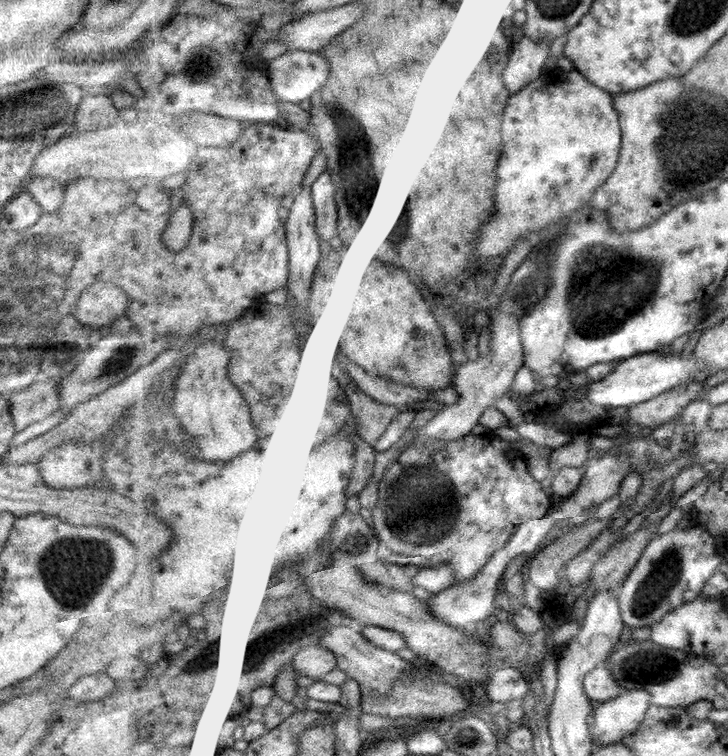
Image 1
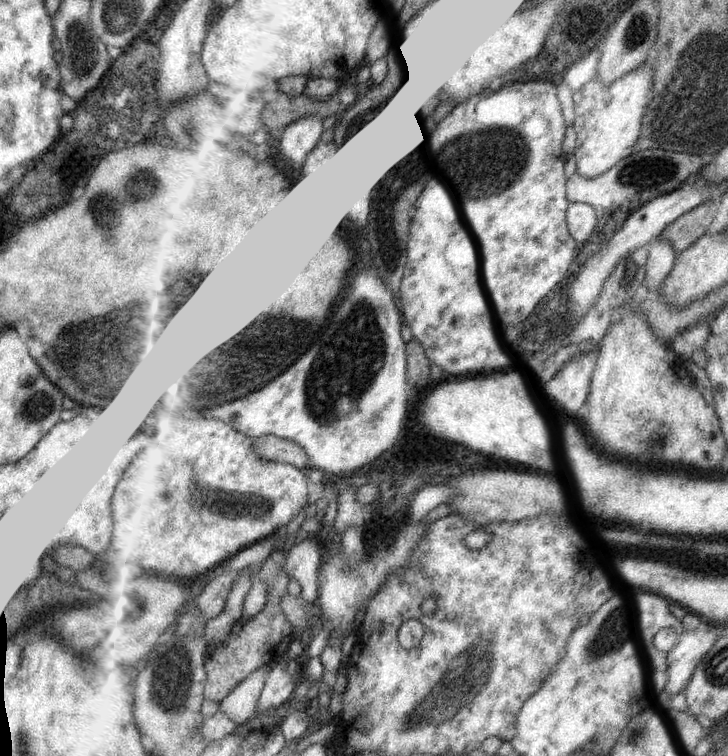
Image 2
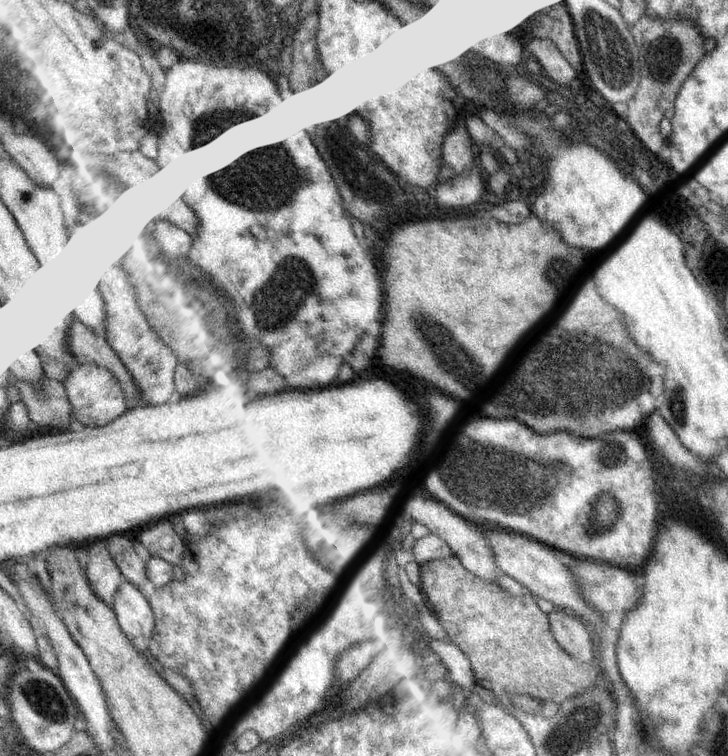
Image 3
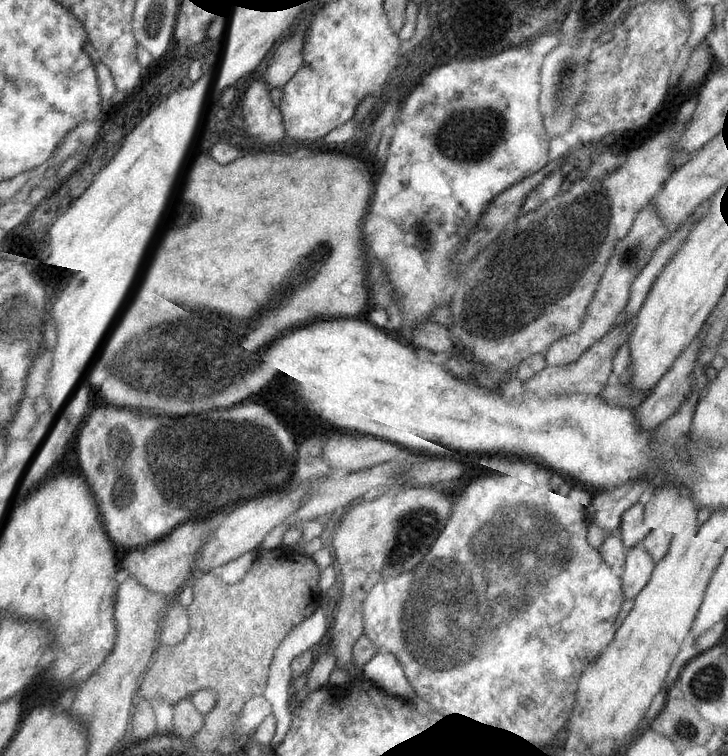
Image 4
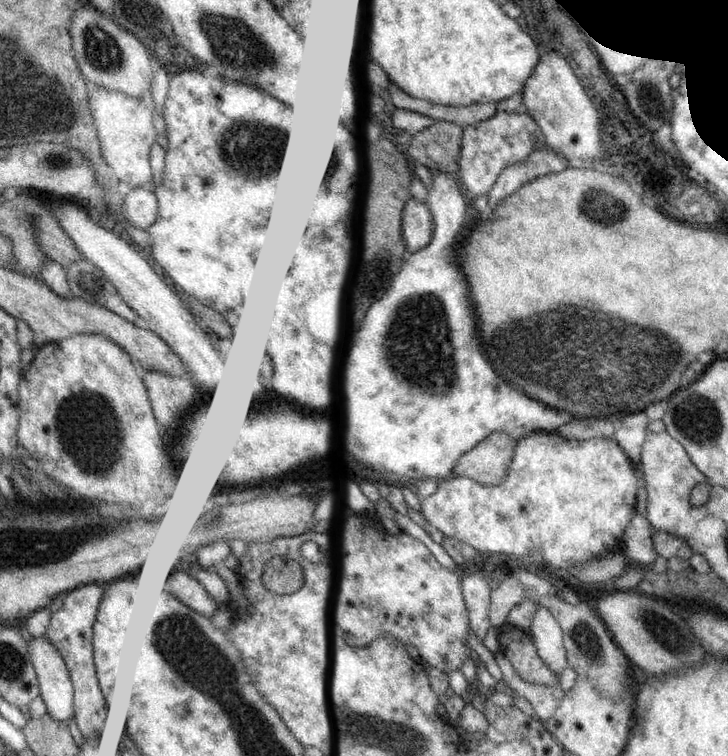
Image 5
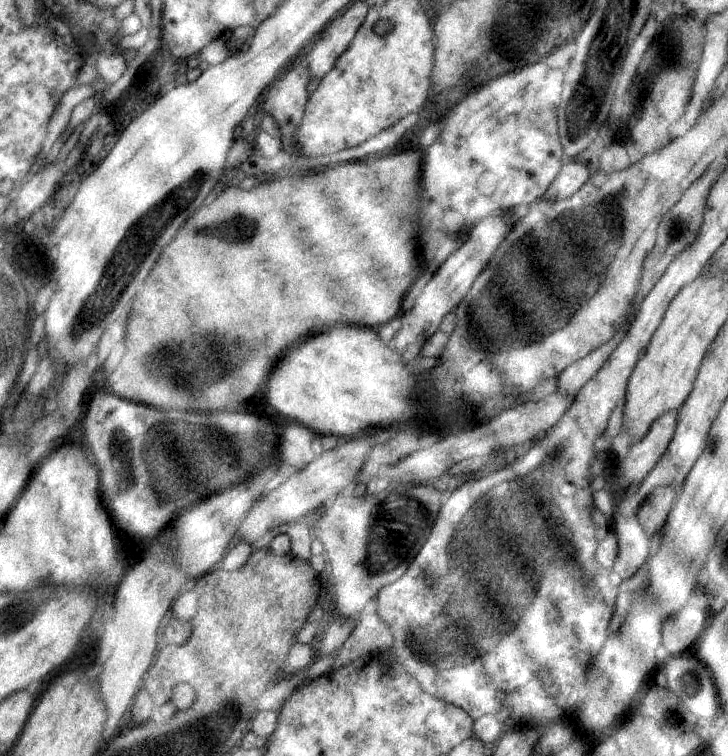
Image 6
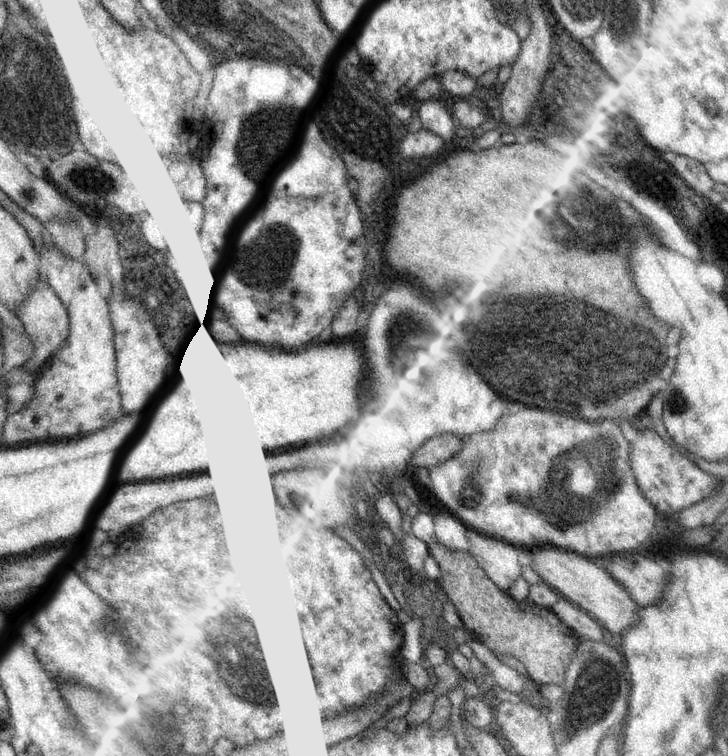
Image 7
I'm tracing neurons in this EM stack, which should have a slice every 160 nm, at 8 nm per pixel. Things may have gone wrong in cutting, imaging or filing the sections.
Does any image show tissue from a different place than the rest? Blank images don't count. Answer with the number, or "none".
1

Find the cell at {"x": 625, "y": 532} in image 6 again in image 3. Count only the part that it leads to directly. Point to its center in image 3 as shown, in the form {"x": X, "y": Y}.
{"x": 134, "y": 617}

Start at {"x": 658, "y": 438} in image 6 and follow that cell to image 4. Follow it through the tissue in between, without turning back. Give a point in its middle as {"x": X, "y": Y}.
{"x": 674, "y": 389}

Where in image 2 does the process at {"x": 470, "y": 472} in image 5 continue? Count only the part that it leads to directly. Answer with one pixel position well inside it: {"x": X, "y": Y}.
{"x": 273, "y": 448}

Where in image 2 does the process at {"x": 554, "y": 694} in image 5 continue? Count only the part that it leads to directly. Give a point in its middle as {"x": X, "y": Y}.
{"x": 242, "y": 703}

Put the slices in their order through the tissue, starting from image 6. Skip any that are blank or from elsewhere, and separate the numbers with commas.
6, 4, 3, 7, 2, 5

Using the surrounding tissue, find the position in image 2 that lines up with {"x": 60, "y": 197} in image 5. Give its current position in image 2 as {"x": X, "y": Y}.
{"x": 644, "y": 208}

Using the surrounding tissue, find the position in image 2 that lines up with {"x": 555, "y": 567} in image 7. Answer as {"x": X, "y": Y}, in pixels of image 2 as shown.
{"x": 200, "y": 574}

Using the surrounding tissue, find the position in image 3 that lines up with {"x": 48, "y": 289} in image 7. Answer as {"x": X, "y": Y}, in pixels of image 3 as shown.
{"x": 29, "y": 253}

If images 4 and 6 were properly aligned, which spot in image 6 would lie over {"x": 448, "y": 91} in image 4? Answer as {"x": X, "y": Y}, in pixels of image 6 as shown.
{"x": 477, "y": 103}

